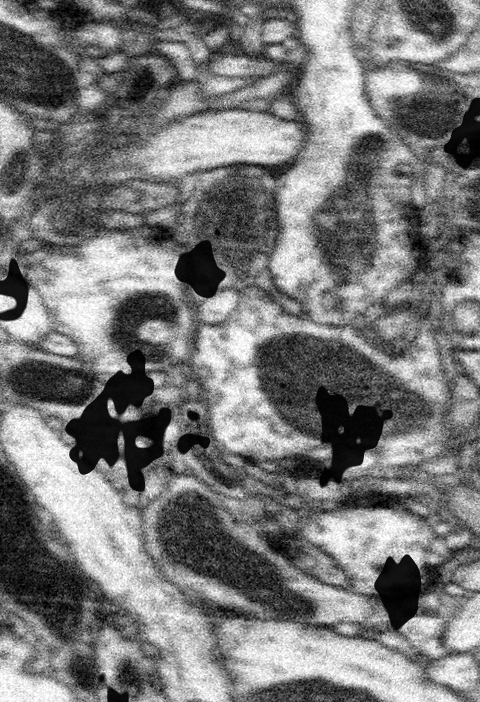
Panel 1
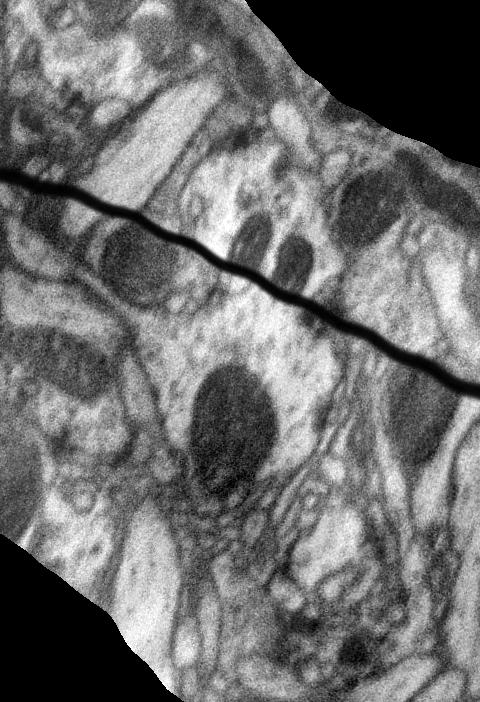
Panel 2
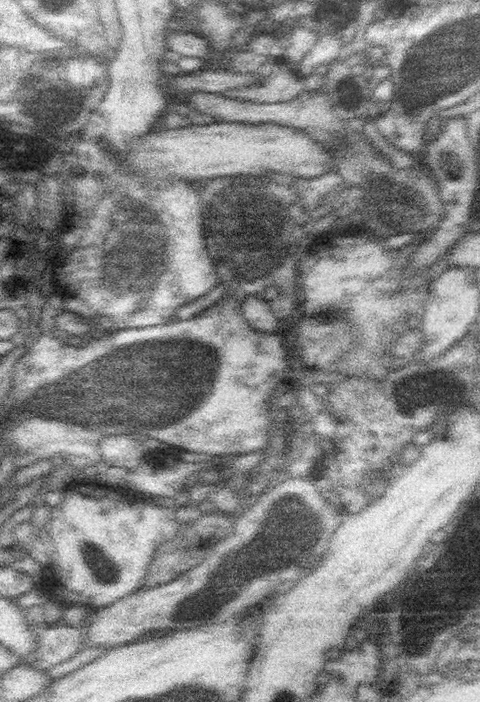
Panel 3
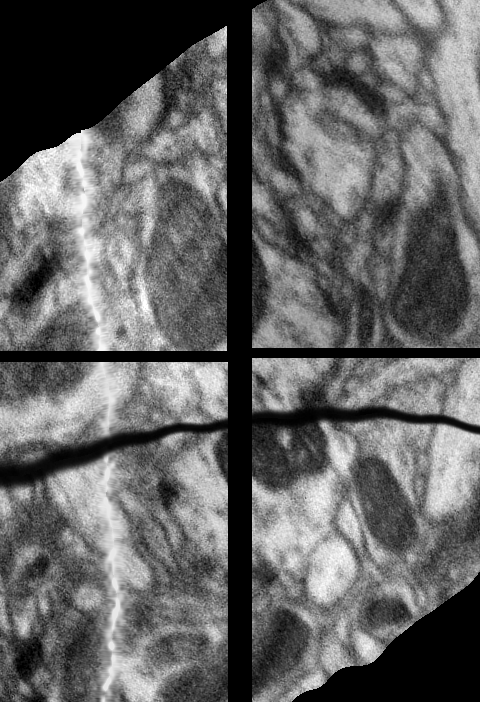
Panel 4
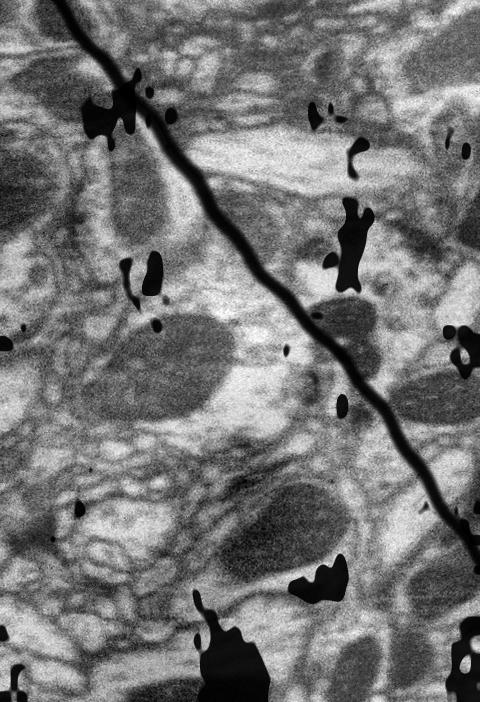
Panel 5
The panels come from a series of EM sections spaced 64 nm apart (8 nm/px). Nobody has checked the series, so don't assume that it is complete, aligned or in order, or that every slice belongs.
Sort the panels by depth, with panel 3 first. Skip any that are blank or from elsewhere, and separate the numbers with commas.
3, 1, 4, 5, 2

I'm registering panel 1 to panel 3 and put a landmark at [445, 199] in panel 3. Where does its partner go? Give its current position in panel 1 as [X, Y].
[20, 215]

